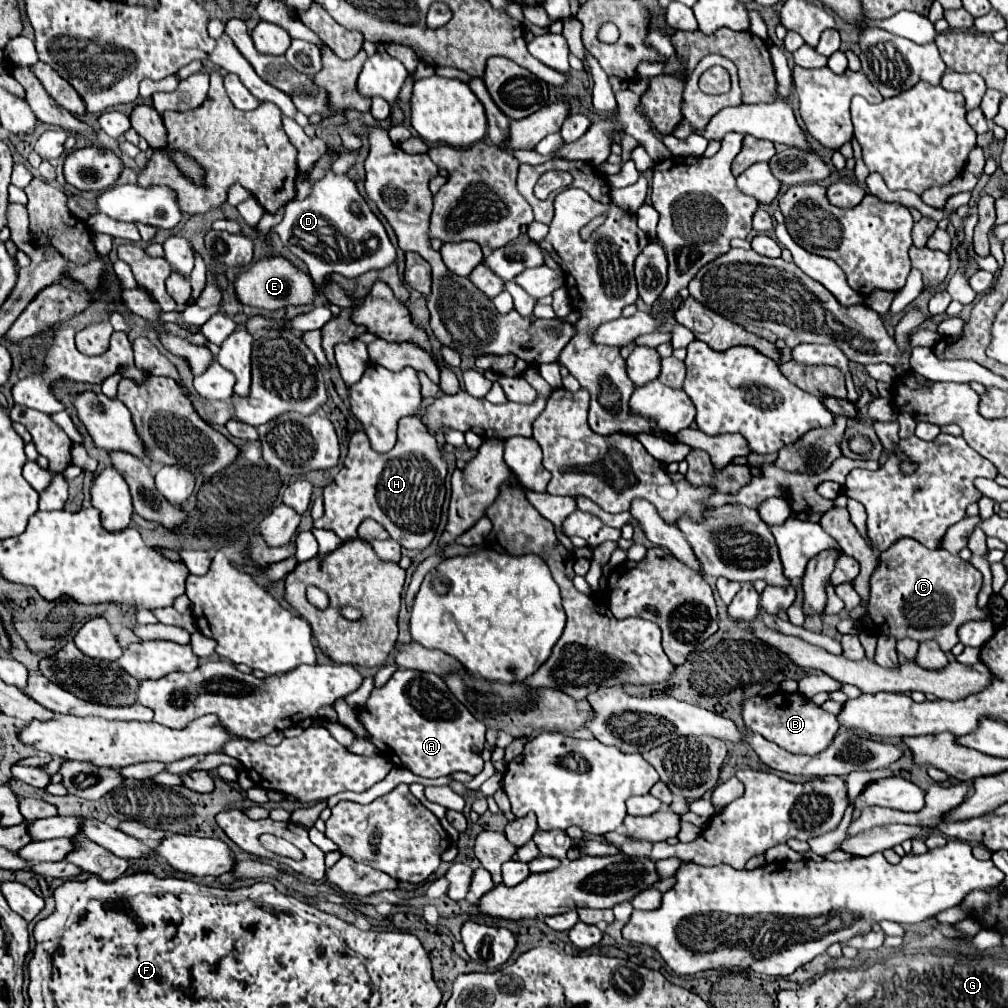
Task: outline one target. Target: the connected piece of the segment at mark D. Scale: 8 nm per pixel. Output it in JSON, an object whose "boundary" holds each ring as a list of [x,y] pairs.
{"boundary":[[[332,171],[314,183],[310,197],[286,205],[286,215],[274,231],[280,235],[282,243],[308,265],[316,285],[330,273],[358,277],[368,271],[384,269],[396,261],[396,249],[384,225],[356,191],[354,181],[346,175],[334,175]]]}

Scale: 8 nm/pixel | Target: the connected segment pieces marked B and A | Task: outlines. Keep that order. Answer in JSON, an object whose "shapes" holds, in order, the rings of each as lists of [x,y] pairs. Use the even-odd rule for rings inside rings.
{"shapes":[[[[778,691],[766,699],[762,697],[748,699],[744,703],[742,717],[744,717],[744,725],[750,731],[760,733],[764,739],[780,745],[782,749],[790,753],[798,753],[798,755],[816,755],[824,751],[838,731],[838,721],[834,721],[834,715],[822,711],[820,706],[802,697],[800,693],[788,695],[788,693]]],[[[398,669],[394,675],[392,675],[392,679],[384,685],[384,687],[380,687],[380,689],[374,689],[372,691],[372,695],[370,695],[370,699],[366,701],[366,705],[364,705],[364,709],[360,711],[360,717],[362,717],[362,721],[364,721],[364,725],[366,725],[366,729],[368,729],[368,733],[370,733],[370,741],[378,747],[378,751],[380,751],[380,755],[384,755],[386,759],[390,759],[396,767],[406,767],[406,769],[410,769],[412,773],[416,773],[416,775],[422,775],[422,777],[442,777],[442,775],[450,775],[452,771],[466,771],[466,773],[470,773],[470,775],[478,775],[480,771],[482,771],[482,765],[484,765],[484,761],[482,761],[482,757],[480,757],[480,753],[482,753],[482,749],[484,749],[484,733],[486,733],[486,725],[482,725],[454,695],[452,695],[452,691],[448,689],[448,685],[446,685],[446,681],[442,679],[442,677],[438,677],[438,675],[434,675],[434,673],[422,673],[422,671],[410,671],[410,669]]]]}

